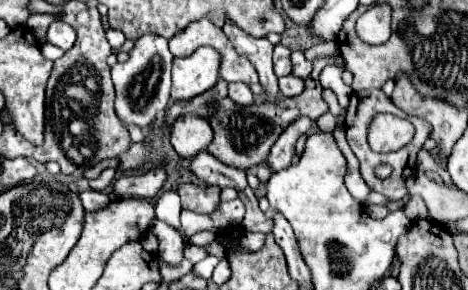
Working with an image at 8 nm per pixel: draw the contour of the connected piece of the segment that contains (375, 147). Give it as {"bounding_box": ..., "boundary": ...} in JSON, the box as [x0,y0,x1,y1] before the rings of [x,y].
{"bounding_box":[368,115,414,153],"boundary":[[[378,115],[370,121],[368,129],[368,145],[376,153],[392,153],[404,145],[408,145],[414,137],[414,127],[408,121],[398,119],[394,115]]]}

